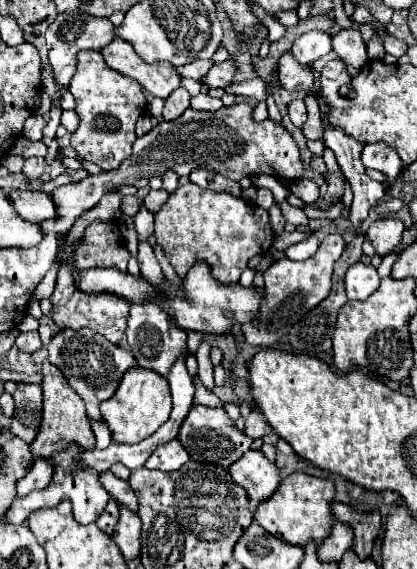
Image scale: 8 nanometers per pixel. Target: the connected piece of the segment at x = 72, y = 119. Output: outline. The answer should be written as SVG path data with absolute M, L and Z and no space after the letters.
M63 111L63 115L61 115L61 125L63 125L69 133L75 131L77 125L79 125L79 115L77 115L75 111Z

